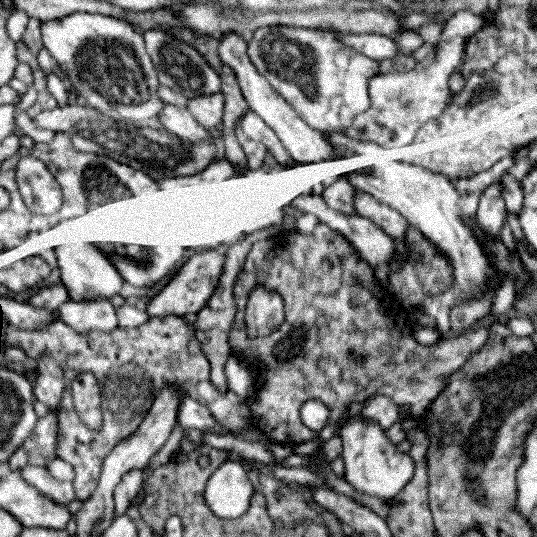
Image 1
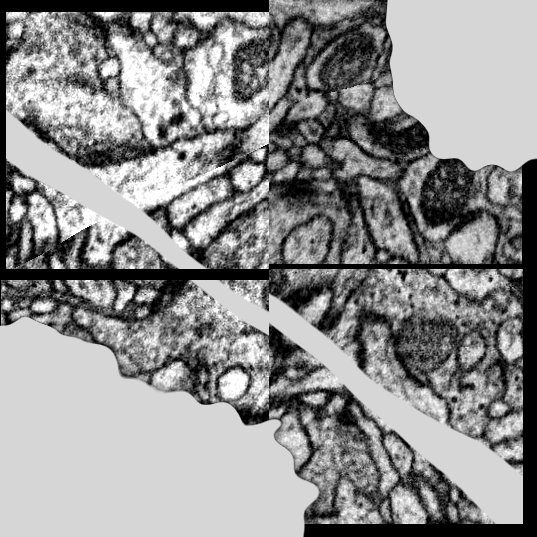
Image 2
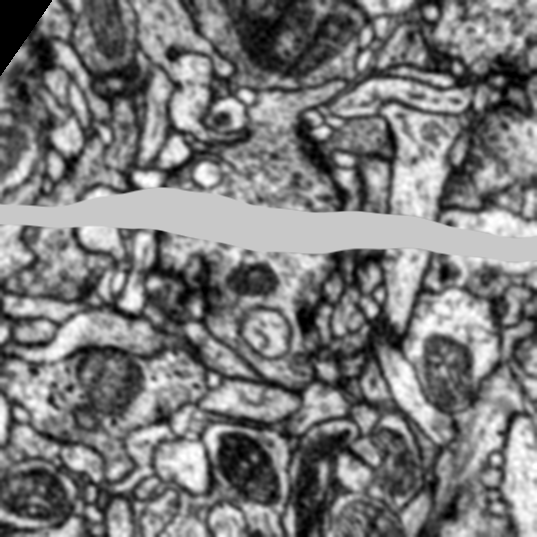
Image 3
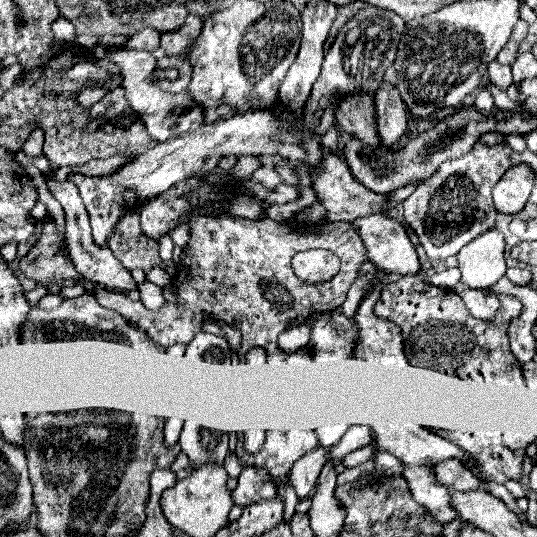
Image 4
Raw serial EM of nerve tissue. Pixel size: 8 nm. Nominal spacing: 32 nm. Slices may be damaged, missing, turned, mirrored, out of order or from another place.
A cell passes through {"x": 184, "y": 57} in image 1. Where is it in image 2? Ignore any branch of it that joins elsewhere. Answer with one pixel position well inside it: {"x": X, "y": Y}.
{"x": 346, "y": 63}

